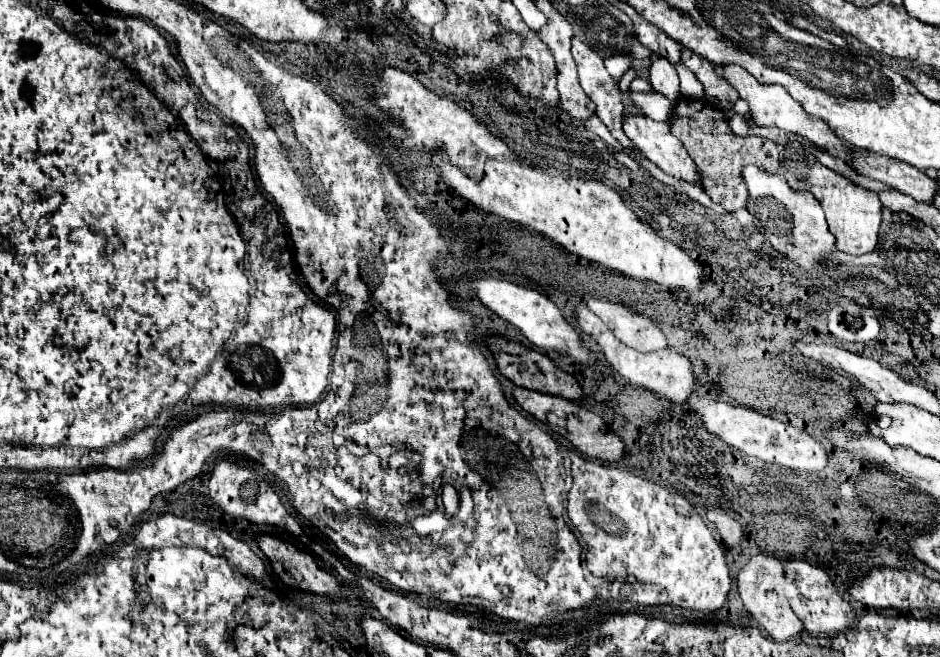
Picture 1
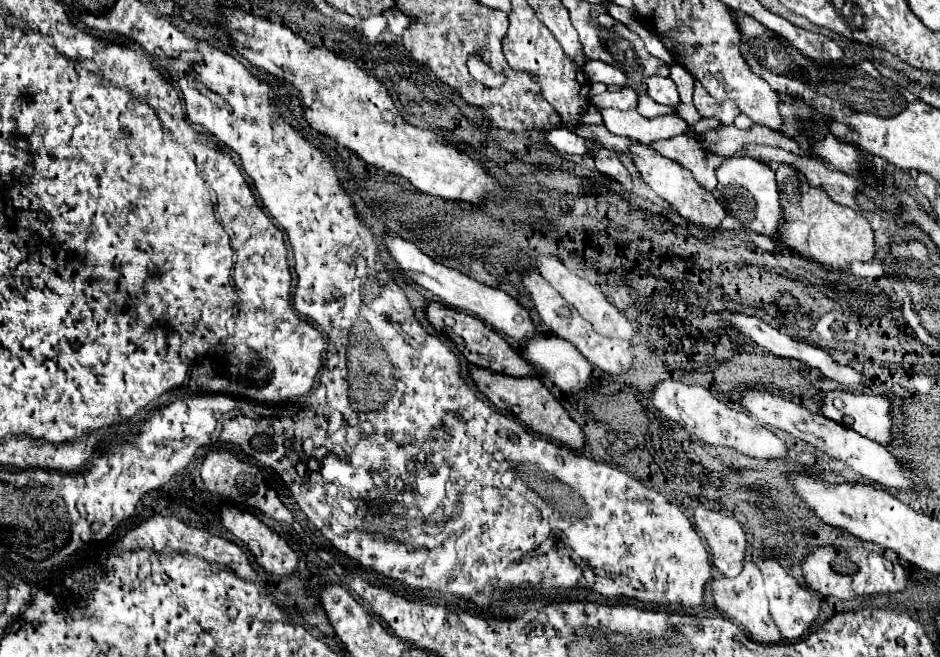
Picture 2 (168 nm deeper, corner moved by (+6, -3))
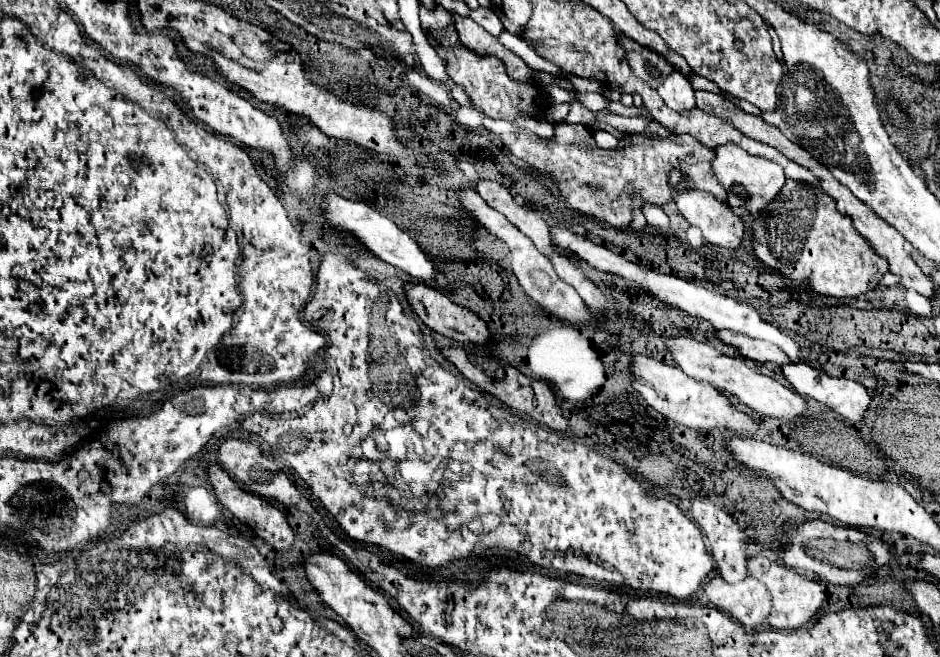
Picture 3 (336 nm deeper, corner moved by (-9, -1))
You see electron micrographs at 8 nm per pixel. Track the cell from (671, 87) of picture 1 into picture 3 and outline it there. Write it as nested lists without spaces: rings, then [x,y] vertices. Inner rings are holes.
[[[673,71],[657,91],[665,101],[665,105],[675,111],[685,111],[695,107],[695,91],[681,71]]]

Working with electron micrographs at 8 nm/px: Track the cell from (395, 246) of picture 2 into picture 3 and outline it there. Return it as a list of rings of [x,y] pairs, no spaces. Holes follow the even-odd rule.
[[[327,195],[327,203],[325,203],[325,217],[327,221],[345,233],[353,233],[367,249],[371,249],[377,257],[381,257],[383,261],[407,271],[409,275],[421,279],[421,281],[435,281],[437,277],[437,269],[435,263],[431,259],[431,255],[427,255],[405,231],[401,231],[391,219],[383,217],[379,211],[371,209],[365,203],[355,203],[355,201],[347,201],[339,195]]]

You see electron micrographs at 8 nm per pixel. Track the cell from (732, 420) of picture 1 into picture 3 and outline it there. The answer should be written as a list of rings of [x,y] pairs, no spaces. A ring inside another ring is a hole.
[[[637,353],[637,355],[633,355],[631,371],[633,371],[633,389],[655,411],[659,411],[663,417],[667,417],[675,423],[687,425],[697,431],[725,427],[743,437],[755,437],[755,433],[759,431],[759,423],[751,415],[735,409],[735,405],[731,405],[731,401],[719,389],[711,387],[709,383],[701,383],[701,381],[687,377],[679,367],[673,367],[667,363],[657,363],[655,359]]]

